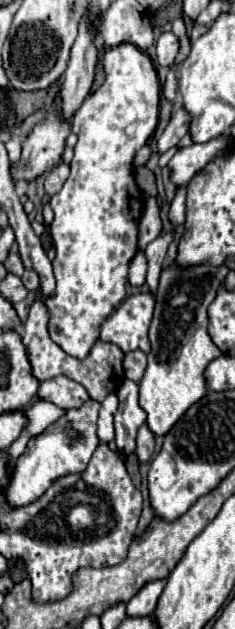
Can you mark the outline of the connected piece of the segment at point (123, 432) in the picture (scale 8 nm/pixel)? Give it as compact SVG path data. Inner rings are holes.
M125 379L117 389L119 409L115 413L115 443L117 449L125 455L135 451L137 429L147 419L147 413L139 405L137 393L139 393L139 385L131 379Z

